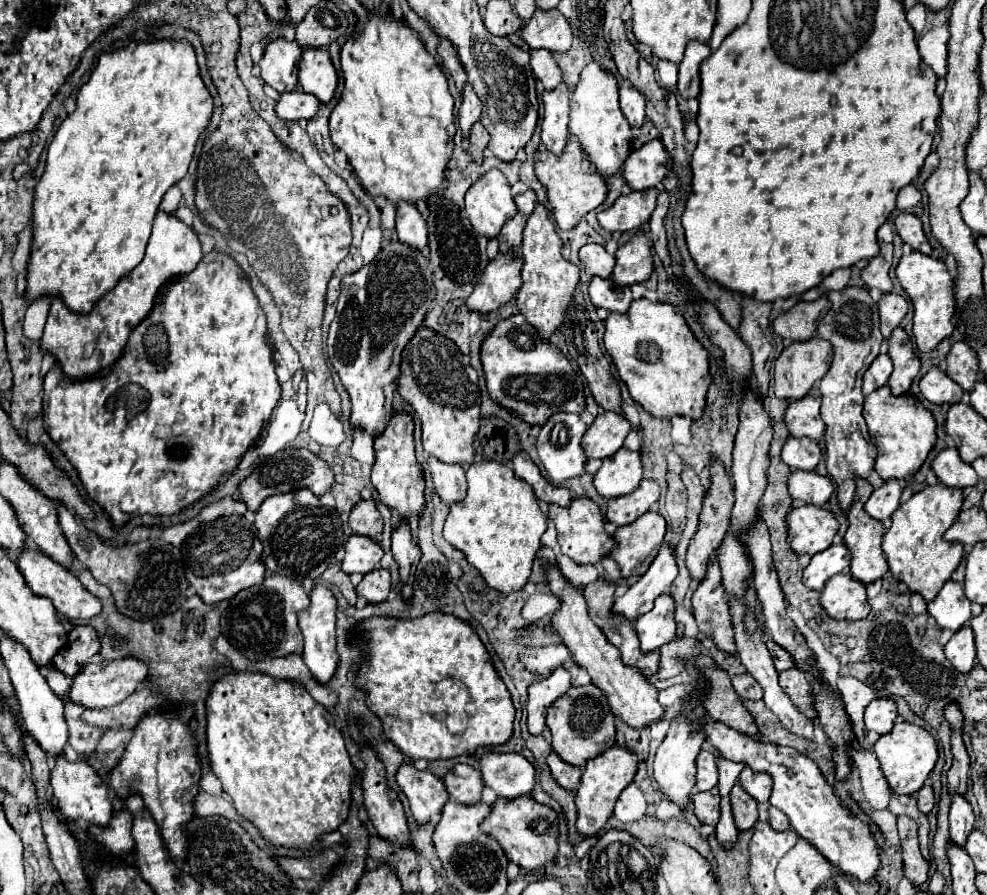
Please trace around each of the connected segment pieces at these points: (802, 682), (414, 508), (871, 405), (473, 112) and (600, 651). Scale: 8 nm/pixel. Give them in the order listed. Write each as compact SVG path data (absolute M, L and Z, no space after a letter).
M799 668L783 670L783 672L779 672L779 684L805 716L809 716L811 720L817 718L817 710L815 710L815 702L813 702L813 688L811 688L805 672L801 672Z
M393 412L385 430L375 436L375 464L371 472L371 482L377 488L383 504L399 514L399 518L409 518L411 512L423 512L423 468L415 458L413 444L413 418L407 412Z
M879 354L869 370L863 376L863 394L865 394L865 404L863 404L863 418L869 426L869 436L871 442L877 448L877 458L875 458L875 470L883 480L889 478L905 478L921 468L925 462L927 454L931 452L935 444L935 420L933 416L923 408L923 404L913 398L911 394L903 396L893 396L887 380L891 376L893 364L887 354Z
M469 84L465 86L465 90L463 90L463 104L461 104L461 108L459 108L459 126L461 126L461 130L463 130L463 138L467 138L469 136L469 130L471 130L471 126L480 120L481 116L481 108L483 108L483 104L479 98L477 98L477 94L473 92L473 88L469 88Z
M557 566L549 568L547 578L549 578L549 586L551 586L553 594L563 600L561 608L553 614L551 624L553 624L555 632L561 636L561 640L569 646L573 658L589 670L593 684L605 692L615 716L619 716L623 722L627 722L633 728L645 728L647 724L659 720L661 704L657 704L657 688L653 684L649 684L647 678L643 678L641 672L637 672L637 668L629 668L629 666L621 664L621 654L617 652L617 648L613 648L613 644L607 642L603 632L589 618L583 592L569 586Z

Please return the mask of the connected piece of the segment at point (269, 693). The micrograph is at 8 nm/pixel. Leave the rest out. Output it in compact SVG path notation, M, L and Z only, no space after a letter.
M229 670L225 676L221 676L213 684L213 690L211 690L209 698L207 698L207 748L209 748L209 758L211 758L211 770L221 780L223 790L231 796L237 812L245 820L249 820L259 830L261 838L265 838L273 846L309 850L319 836L329 834L329 832L335 832L345 822L345 818L349 816L349 808L351 808L351 786L355 782L357 770L351 764L351 758L349 758L347 748L345 748L345 740L343 740L341 732L337 730L335 722L331 720L329 712L319 702L315 702L311 698L311 694L301 684L297 684L297 682L277 680L273 676L259 674L259 672L237 672L237 670Z

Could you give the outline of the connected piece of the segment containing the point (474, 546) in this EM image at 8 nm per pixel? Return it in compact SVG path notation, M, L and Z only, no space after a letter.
M475 462L467 470L467 496L463 504L449 510L443 536L449 544L463 550L489 588L503 594L521 590L531 574L533 560L541 548L541 536L547 530L547 518L539 510L531 488L517 480L513 470L501 462Z

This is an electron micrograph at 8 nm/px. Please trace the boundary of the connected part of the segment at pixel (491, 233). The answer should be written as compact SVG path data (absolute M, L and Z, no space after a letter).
M497 168L483 174L465 194L467 218L477 234L495 238L503 224L517 214L509 182Z

